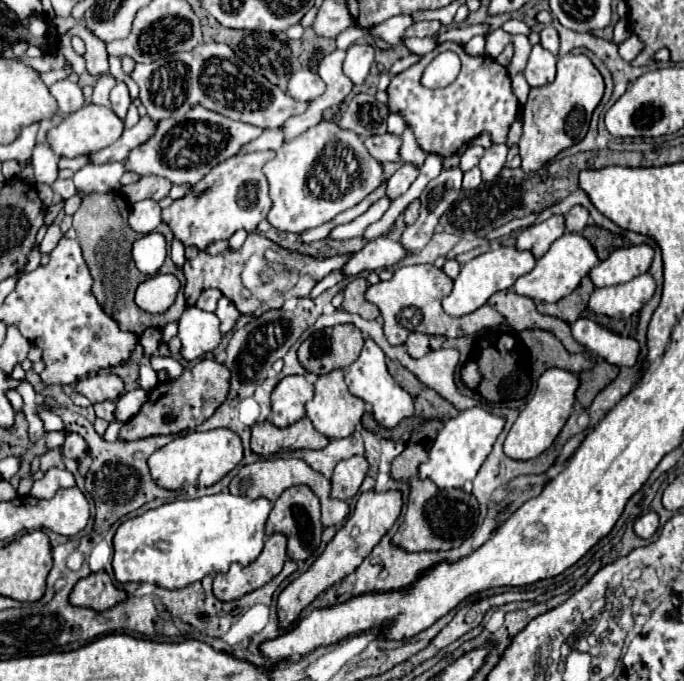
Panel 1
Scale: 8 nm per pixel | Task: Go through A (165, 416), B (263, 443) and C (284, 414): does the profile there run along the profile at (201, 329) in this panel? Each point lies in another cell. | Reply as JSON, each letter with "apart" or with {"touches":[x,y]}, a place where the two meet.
{"A":{"touches":[202,357]},"B":"apart","C":"apart"}

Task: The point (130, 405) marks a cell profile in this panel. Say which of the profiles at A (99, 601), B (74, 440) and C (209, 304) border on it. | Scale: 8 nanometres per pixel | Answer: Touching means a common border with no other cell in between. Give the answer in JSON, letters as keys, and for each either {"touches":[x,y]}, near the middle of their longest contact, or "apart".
{"A":"apart","B":"apart","C":"apart"}

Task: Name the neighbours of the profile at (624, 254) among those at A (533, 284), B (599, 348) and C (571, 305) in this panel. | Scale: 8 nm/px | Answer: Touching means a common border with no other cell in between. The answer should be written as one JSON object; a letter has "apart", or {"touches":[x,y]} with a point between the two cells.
{"A":{"touches":[593,267]},"B":"apart","C":{"touches":[591,280]}}

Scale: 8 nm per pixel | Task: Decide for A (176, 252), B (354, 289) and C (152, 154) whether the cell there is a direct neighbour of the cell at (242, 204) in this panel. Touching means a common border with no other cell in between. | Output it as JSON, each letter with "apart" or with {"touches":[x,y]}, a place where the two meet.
{"A":{"touches":[180,240]},"B":"apart","C":{"touches":[214,167]}}

